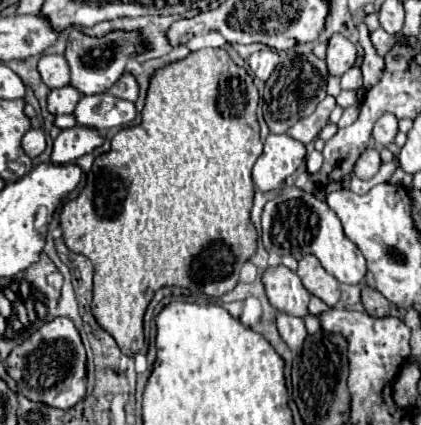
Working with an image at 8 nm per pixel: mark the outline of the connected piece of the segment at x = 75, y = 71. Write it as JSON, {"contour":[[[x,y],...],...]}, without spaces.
{"contour":[[[79,30],[69,32],[69,44],[65,50],[65,58],[71,68],[71,84],[81,90],[81,94],[101,94],[109,92],[111,86],[127,72],[127,62],[137,58],[139,54],[145,54],[149,50],[149,44],[145,42],[143,34],[139,30],[111,30],[105,36],[87,36]]]}

